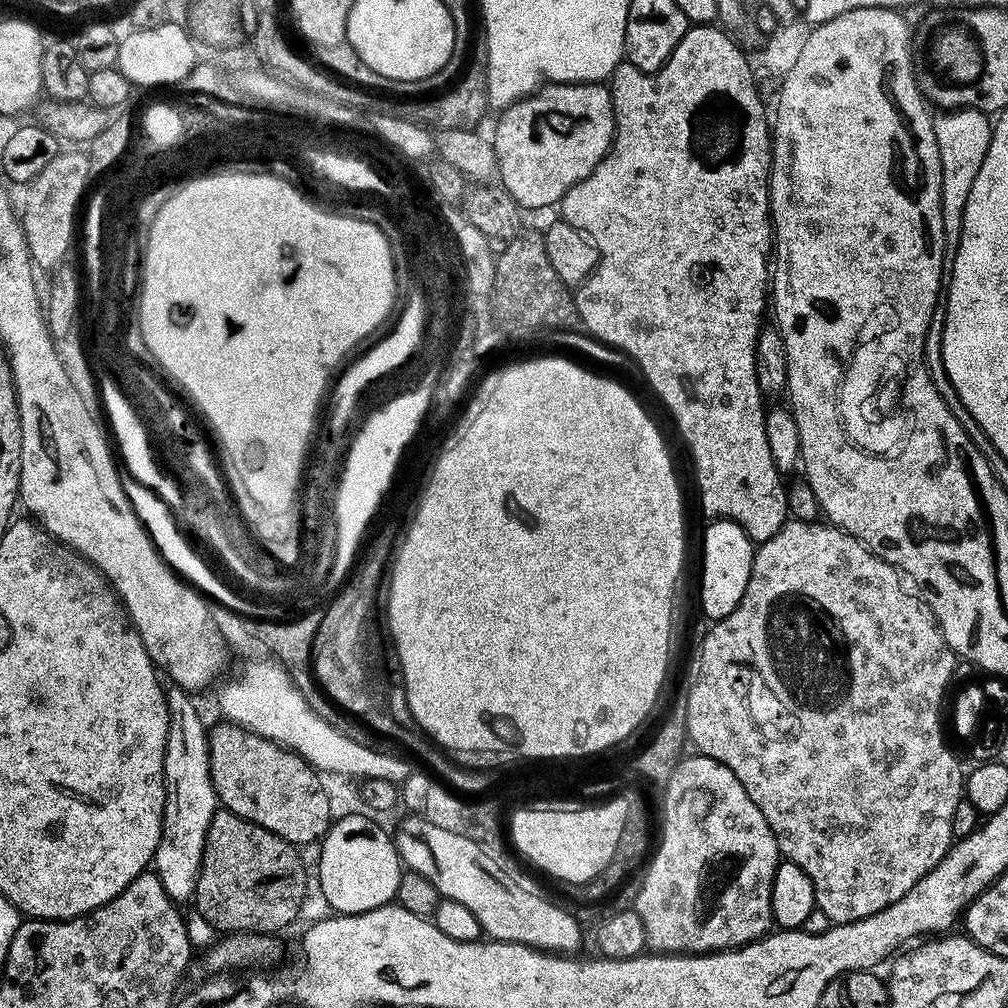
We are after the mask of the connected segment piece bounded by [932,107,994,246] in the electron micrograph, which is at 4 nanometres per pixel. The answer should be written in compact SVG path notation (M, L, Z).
M976 108L948 110L945 116L936 116L932 129L938 142L938 154L942 162L942 226L944 227L945 245L954 246L960 240L962 218L966 198L970 198L970 186L974 186L974 178L978 178L978 170L982 167L982 158L986 158L986 150L990 150L990 138L994 127L993 121Z

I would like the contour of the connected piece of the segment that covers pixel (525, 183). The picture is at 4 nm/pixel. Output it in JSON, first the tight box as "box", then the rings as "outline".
{"box":[491,83,616,209],"outline":[[[545,83],[530,96],[515,100],[510,107],[499,113],[496,137],[491,144],[496,149],[496,171],[499,183],[517,201],[521,209],[548,208],[559,205],[568,191],[582,182],[604,160],[612,139],[616,136],[616,115],[611,91],[603,83],[583,84]]]}

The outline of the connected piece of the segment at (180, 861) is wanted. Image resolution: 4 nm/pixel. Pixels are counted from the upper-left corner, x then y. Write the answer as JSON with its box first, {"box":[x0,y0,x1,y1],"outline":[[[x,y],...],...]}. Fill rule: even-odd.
{"box":[153,687,219,904],"outline":[[[169,687],[165,693],[168,706],[168,730],[166,754],[163,760],[164,780],[164,816],[163,833],[160,836],[159,846],[153,856],[153,867],[173,903],[183,904],[190,902],[196,891],[197,876],[200,873],[202,854],[205,850],[206,834],[209,832],[210,822],[219,807],[219,800],[213,788],[209,772],[209,744],[208,728],[192,702],[193,697],[183,688]]]}

